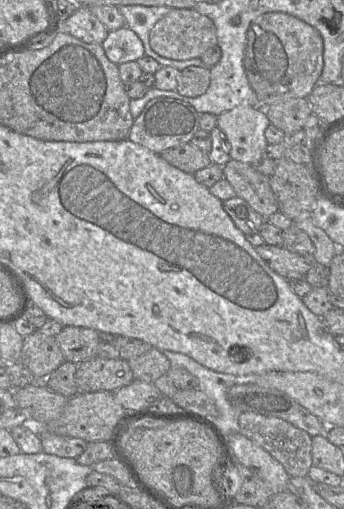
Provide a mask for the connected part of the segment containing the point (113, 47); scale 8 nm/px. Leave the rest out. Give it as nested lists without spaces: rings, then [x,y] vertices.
[[[127,26],[110,31],[101,46],[107,58],[117,65],[136,61],[146,55],[141,39]]]

